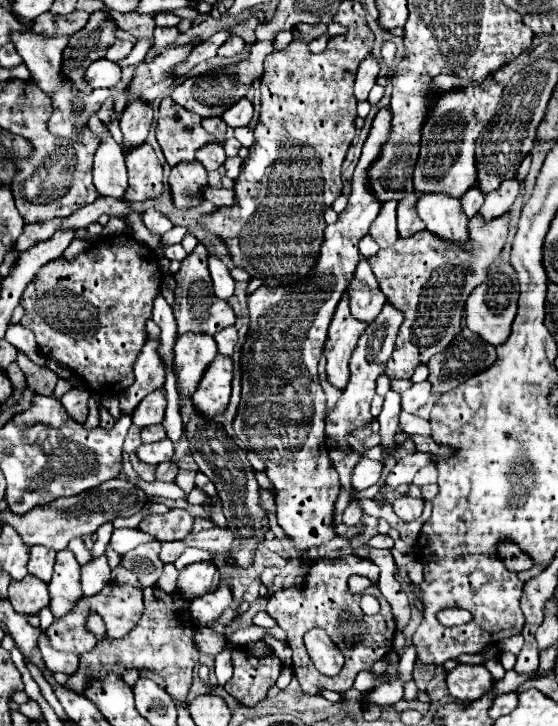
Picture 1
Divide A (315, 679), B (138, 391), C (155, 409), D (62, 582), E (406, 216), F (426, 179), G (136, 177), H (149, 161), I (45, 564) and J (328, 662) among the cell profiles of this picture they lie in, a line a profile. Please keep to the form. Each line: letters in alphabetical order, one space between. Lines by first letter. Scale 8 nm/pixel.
A
B
C
D
E
F
G H
I
J

